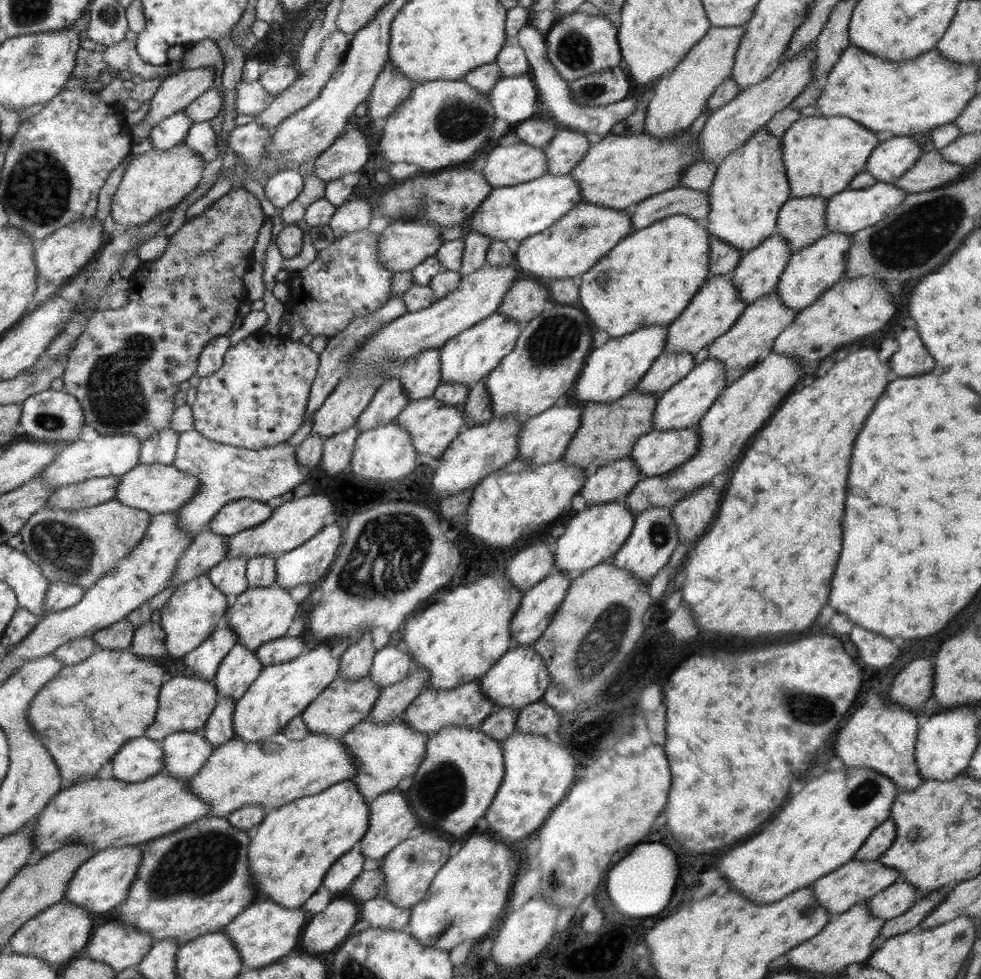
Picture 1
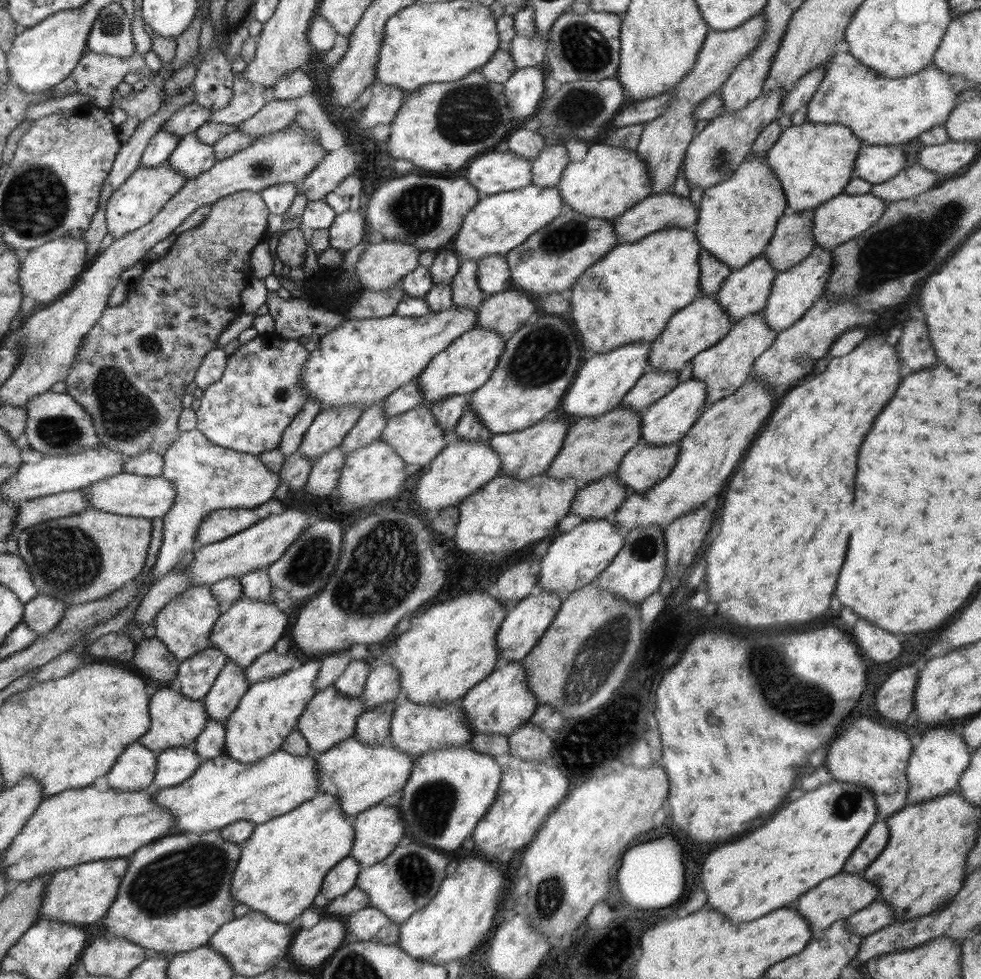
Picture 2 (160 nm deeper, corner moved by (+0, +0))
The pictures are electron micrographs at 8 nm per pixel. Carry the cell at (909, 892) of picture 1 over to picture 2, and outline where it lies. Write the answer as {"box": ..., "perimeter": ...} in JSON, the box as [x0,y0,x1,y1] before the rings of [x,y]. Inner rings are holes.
{"box":[846,897,894,937],"perimeter":[[[878,897],[876,901],[872,902],[866,908],[848,917],[846,926],[848,932],[865,937],[893,922],[894,911],[892,907],[886,901],[882,901],[882,898]]]}

